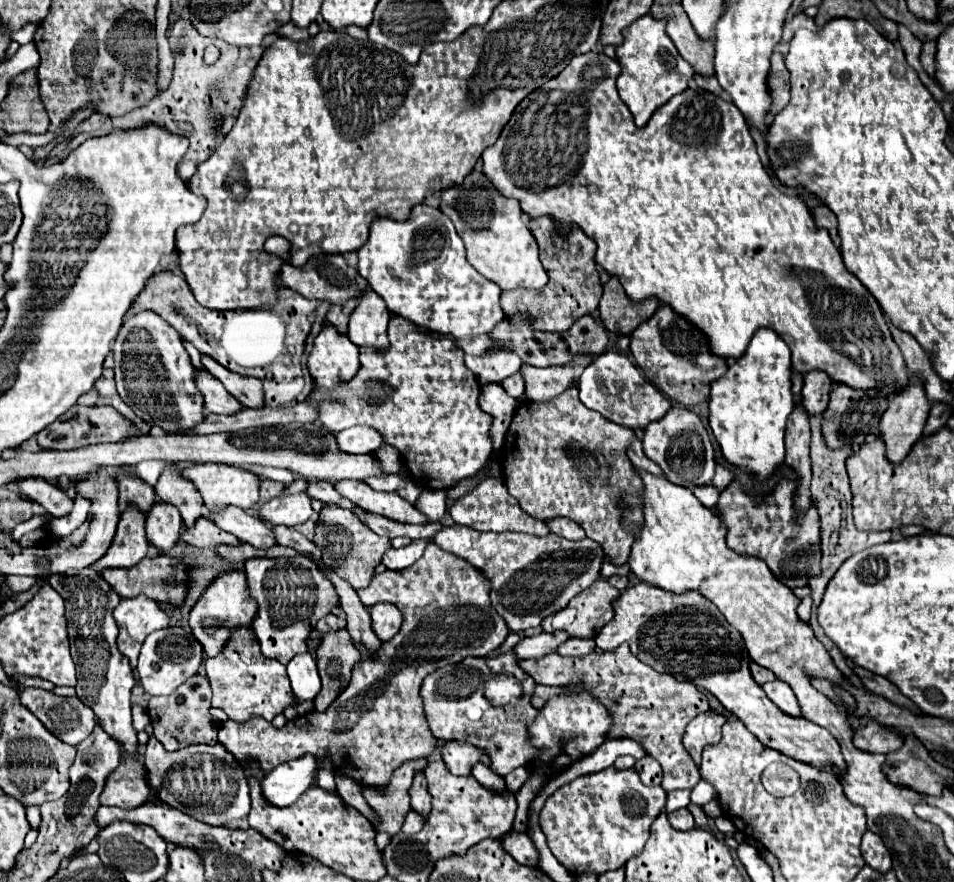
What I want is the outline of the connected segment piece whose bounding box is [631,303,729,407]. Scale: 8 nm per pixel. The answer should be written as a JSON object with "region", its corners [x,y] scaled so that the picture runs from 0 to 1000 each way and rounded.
{"region":[[[693,344],[680,364],[674,364],[661,378],[661,400],[676,427],[689,437],[701,452],[726,461],[743,452],[745,434],[762,421],[762,407],[745,398],[743,384],[716,357],[710,357],[699,344]]]}

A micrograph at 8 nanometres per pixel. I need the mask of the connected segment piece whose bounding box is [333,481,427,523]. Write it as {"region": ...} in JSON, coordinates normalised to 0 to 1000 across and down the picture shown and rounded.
{"region":[[[351,545],[351,554],[378,577],[408,586],[420,593],[445,593],[448,586],[435,577],[435,573],[420,566],[416,559],[393,557],[381,545]]]}

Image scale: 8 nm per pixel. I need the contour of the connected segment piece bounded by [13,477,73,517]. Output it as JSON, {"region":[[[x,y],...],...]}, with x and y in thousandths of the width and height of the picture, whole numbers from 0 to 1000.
{"region":[[[28,541],[22,545],[14,545],[14,552],[30,566],[39,568],[56,586],[66,586],[77,577],[77,566],[72,566],[70,559],[62,554],[56,545],[43,541]]]}

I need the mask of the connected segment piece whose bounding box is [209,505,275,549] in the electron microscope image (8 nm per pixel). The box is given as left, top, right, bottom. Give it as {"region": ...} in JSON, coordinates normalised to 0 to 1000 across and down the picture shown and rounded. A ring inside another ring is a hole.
{"region":[[[240,573],[240,575],[227,577],[227,579],[219,579],[219,586],[225,595],[230,595],[232,600],[244,604],[255,616],[267,618],[271,622],[280,622],[280,620],[288,618],[288,609],[284,604],[284,600],[278,598],[274,593],[274,588],[259,584],[251,575]]]}

